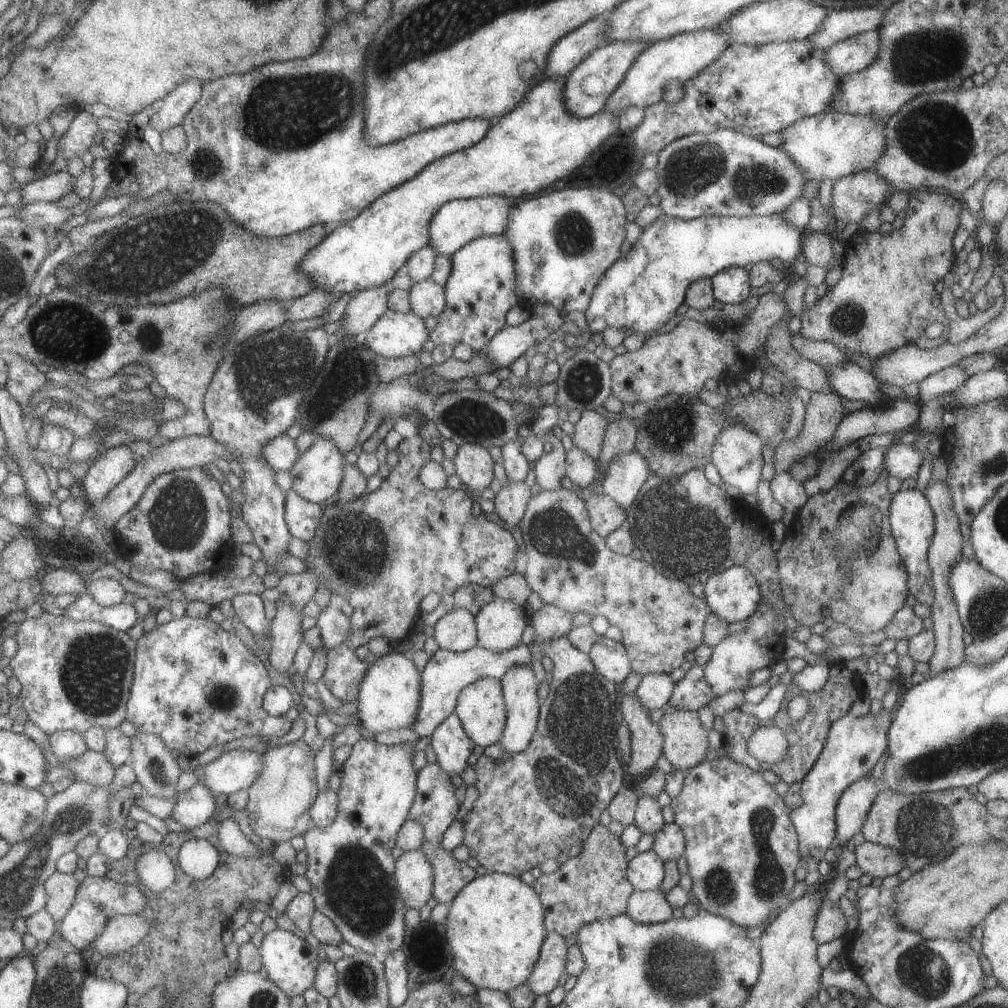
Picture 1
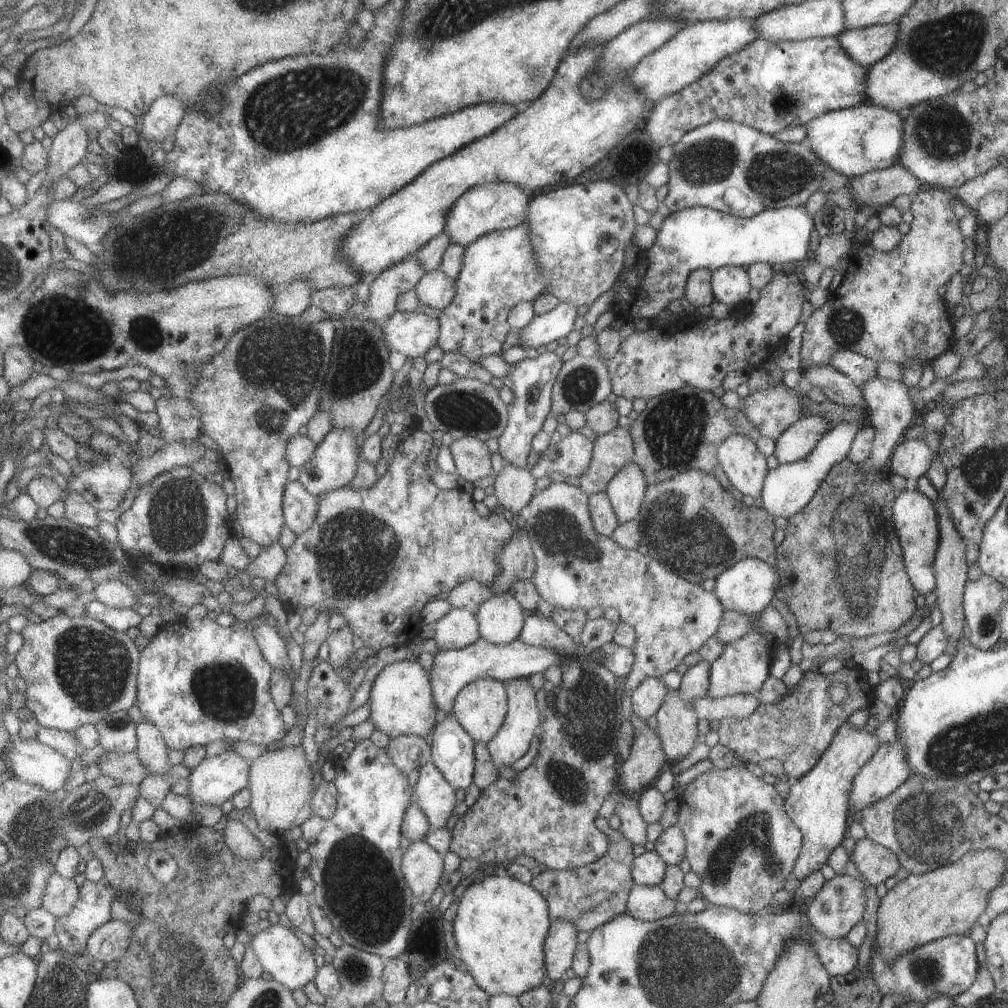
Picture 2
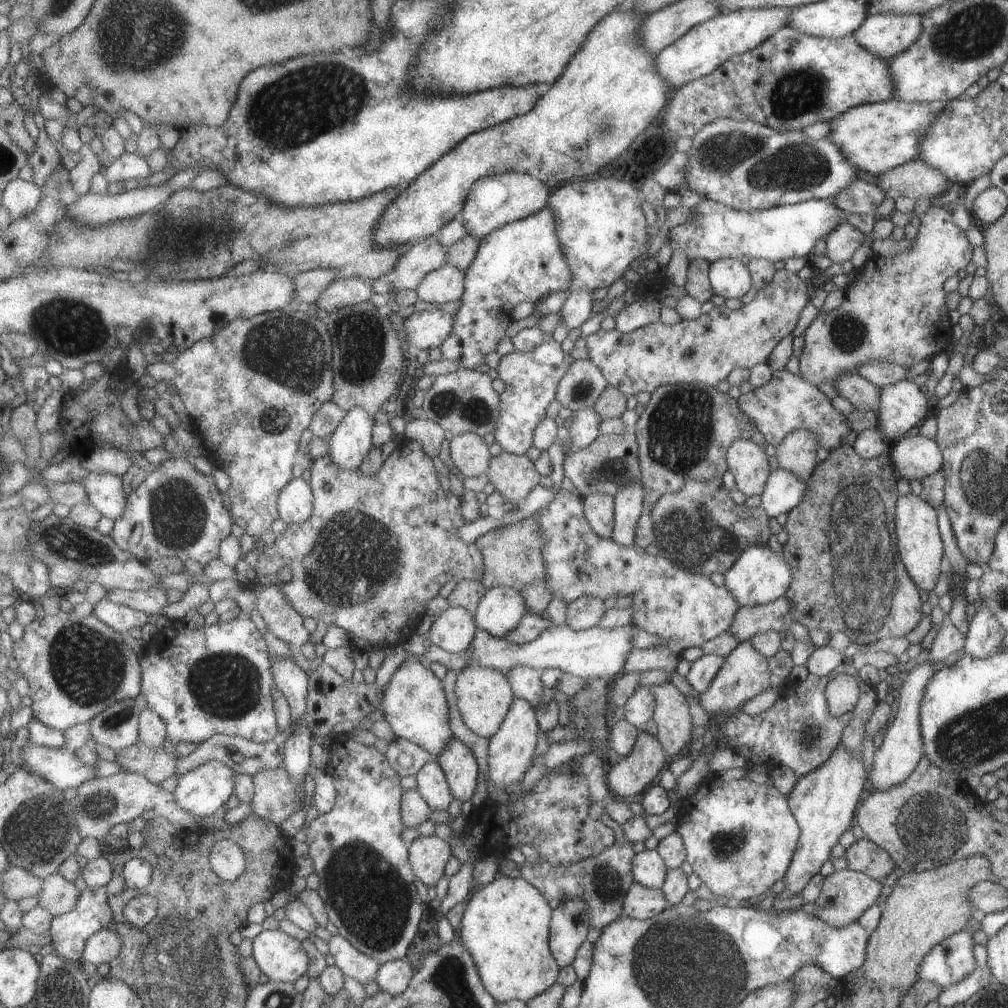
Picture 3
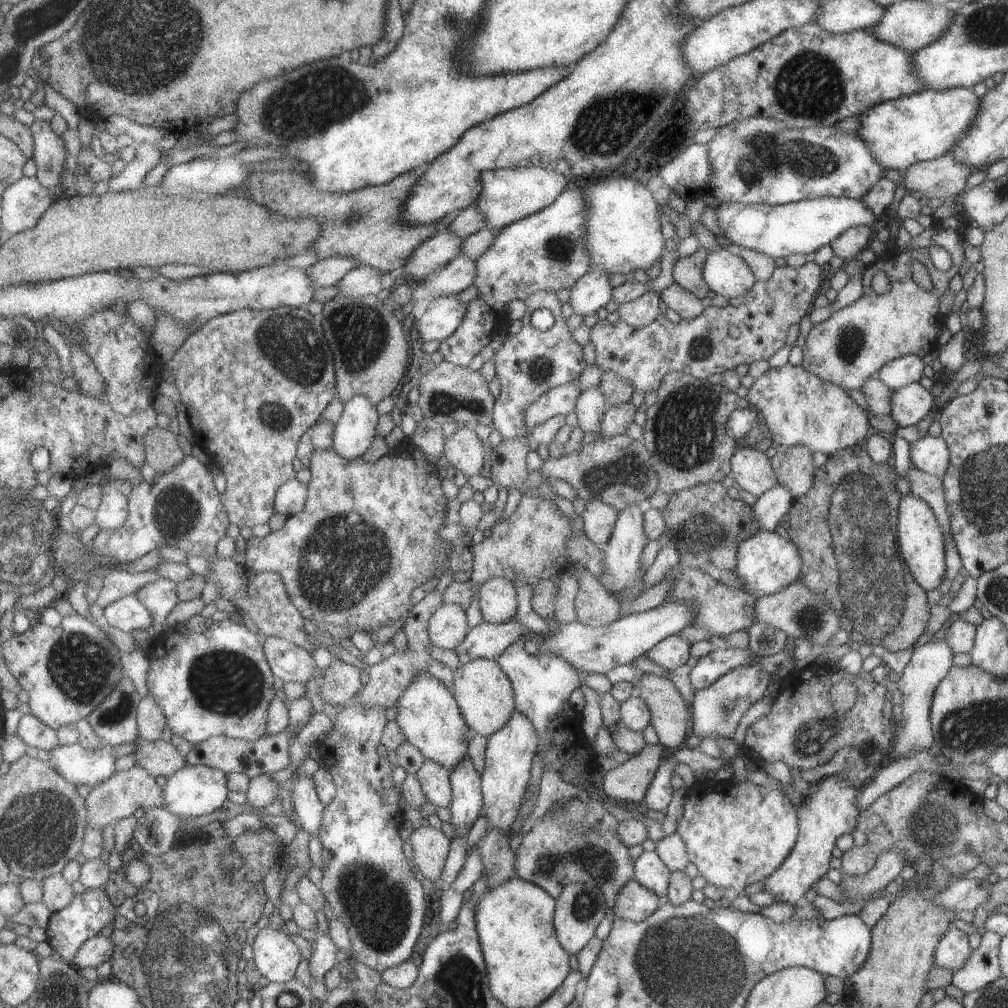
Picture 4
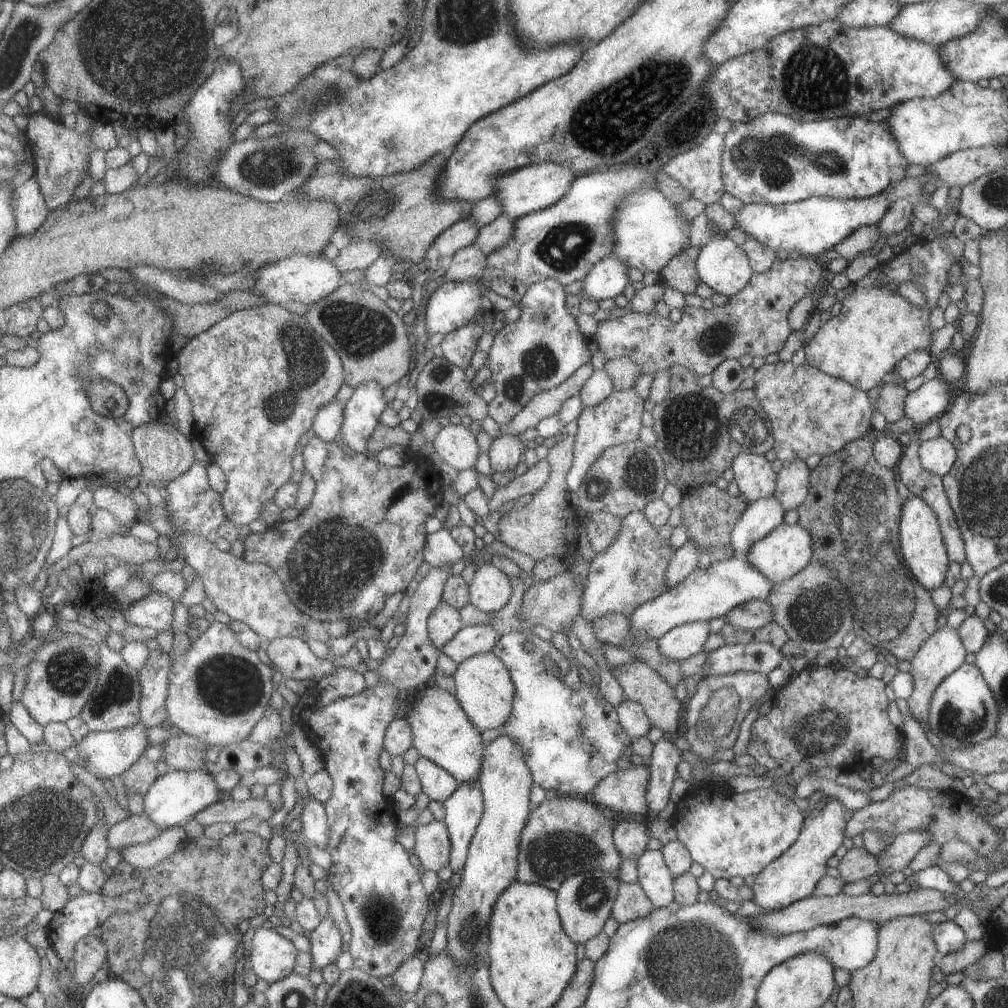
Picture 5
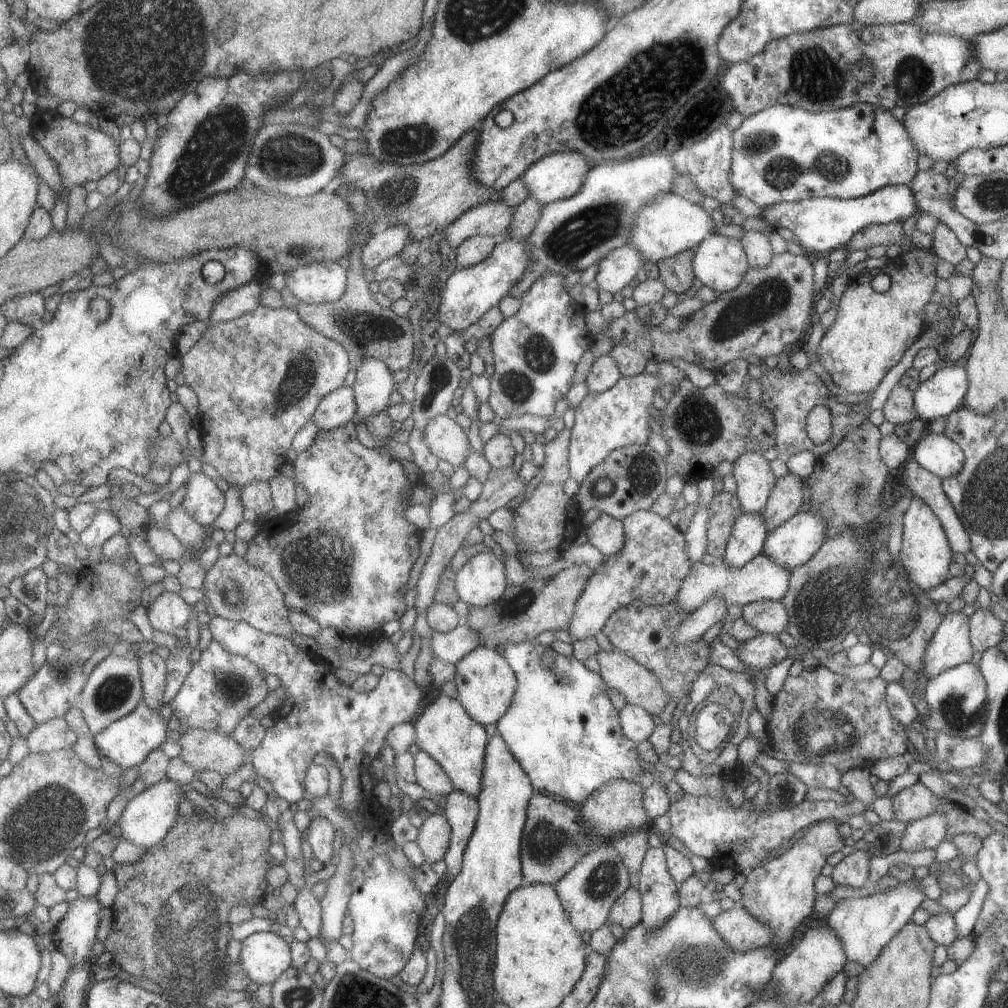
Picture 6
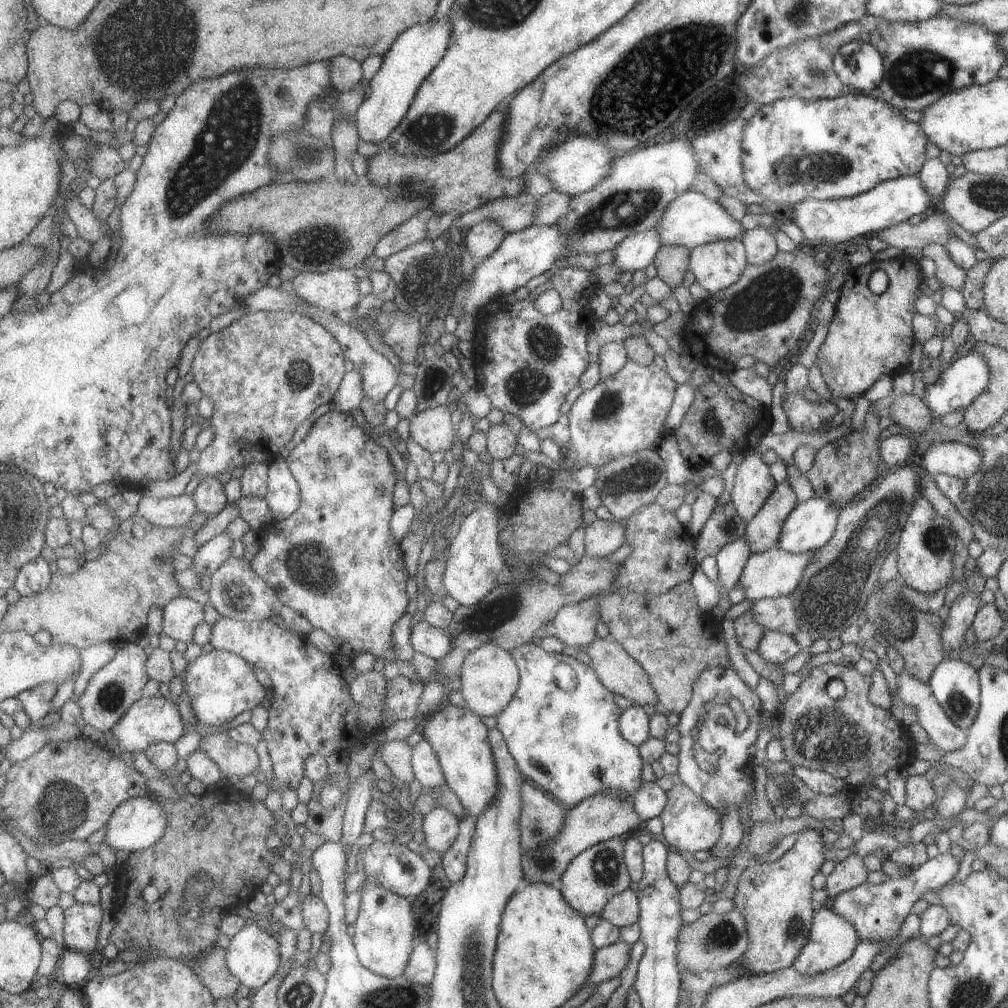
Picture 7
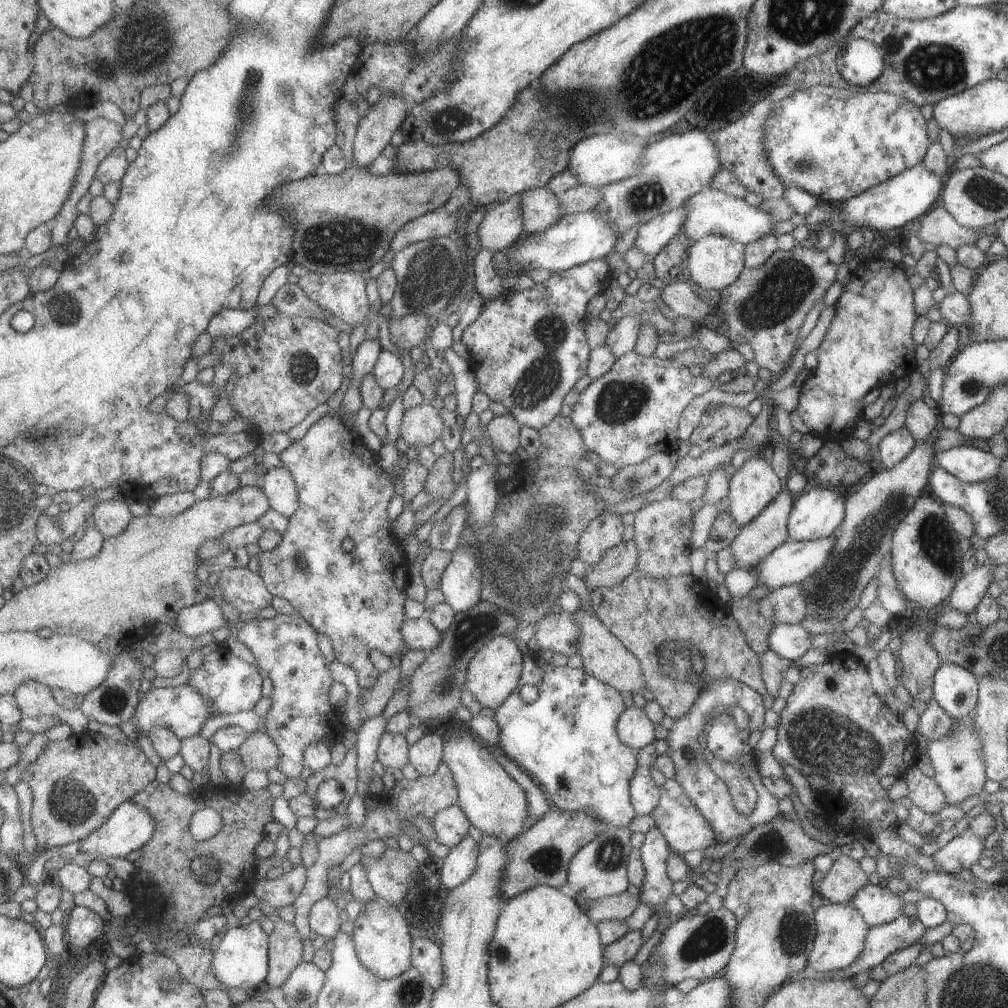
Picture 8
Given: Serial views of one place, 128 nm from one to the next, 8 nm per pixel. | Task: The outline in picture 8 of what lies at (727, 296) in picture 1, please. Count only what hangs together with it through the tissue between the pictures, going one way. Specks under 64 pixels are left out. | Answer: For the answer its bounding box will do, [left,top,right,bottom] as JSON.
[687,234,745,296]

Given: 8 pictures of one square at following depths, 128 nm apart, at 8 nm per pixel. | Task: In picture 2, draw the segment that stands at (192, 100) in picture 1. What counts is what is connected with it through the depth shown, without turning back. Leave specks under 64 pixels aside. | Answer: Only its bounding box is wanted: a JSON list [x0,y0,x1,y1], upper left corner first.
[142,96,186,144]

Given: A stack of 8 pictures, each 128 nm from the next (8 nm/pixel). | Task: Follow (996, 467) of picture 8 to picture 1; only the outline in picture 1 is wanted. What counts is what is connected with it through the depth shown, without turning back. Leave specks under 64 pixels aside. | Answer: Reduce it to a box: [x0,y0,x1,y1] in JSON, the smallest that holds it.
[883,442,926,481]

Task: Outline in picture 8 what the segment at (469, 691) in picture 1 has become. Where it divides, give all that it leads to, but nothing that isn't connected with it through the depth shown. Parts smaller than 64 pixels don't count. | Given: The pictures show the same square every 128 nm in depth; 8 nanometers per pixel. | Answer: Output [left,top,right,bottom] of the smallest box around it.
[467,635,525,710]

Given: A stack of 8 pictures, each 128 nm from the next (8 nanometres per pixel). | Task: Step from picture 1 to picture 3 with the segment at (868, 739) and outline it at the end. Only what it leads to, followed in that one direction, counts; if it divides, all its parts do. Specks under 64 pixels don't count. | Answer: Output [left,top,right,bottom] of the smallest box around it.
[782,742,866,893]

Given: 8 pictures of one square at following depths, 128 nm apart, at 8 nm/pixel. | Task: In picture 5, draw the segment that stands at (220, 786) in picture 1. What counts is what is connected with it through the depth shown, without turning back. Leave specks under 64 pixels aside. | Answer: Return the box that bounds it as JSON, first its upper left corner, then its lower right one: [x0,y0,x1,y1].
[143,770,221,830]

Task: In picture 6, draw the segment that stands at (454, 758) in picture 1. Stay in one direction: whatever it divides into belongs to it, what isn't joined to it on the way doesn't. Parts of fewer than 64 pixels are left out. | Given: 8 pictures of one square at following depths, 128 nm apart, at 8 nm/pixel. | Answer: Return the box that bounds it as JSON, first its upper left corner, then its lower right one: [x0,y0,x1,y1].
[443,790,480,878]

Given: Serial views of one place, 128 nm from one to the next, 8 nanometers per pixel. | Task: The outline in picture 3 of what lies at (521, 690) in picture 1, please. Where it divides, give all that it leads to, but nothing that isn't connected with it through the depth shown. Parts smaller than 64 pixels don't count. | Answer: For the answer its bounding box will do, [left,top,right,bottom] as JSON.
[489,697,539,789]

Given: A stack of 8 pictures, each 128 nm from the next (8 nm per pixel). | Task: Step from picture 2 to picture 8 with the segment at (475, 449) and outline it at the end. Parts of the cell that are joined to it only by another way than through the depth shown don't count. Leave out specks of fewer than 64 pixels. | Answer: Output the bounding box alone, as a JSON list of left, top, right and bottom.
[400,402,445,446]

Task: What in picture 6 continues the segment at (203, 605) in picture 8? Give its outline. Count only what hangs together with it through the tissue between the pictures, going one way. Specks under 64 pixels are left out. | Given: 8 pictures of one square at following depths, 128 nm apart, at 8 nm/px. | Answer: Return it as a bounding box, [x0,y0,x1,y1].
[147,588,195,640]

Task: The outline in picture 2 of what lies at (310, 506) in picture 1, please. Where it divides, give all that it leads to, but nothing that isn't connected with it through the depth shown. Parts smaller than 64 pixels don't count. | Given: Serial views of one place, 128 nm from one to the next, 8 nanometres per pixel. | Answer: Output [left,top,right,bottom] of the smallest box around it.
[284,481,319,535]

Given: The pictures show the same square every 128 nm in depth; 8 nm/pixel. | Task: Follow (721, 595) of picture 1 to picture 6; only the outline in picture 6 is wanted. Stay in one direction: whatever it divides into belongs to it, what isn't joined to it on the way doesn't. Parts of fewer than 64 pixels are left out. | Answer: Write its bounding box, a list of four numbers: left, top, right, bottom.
[760,510,824,569]

